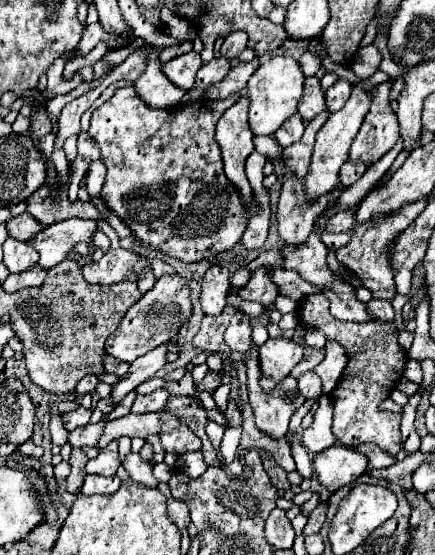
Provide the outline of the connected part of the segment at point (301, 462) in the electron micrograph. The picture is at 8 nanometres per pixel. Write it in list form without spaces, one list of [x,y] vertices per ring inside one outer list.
[[[296,434],[291,436],[291,451],[298,473],[303,478],[310,479],[313,474],[312,462],[307,450],[302,446],[300,438]]]

